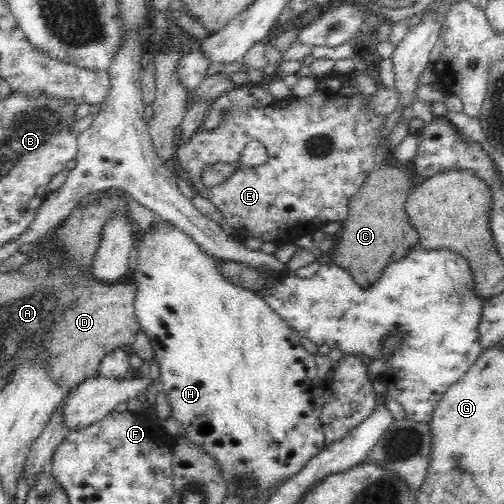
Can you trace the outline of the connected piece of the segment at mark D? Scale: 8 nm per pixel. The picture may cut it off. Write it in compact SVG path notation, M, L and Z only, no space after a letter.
M94 281L63 312L50 332L47 348L47 366L58 386L65 392L83 380L96 376L102 357L115 348L130 345L141 326L135 315L136 283Z

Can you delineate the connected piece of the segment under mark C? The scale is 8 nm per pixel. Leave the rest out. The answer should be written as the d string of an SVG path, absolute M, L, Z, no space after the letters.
M392 160L373 170L359 192L351 198L339 239L326 258L347 270L360 286L370 286L376 282L384 268L393 262L392 256L402 256L404 248L419 245L420 235L405 209L406 199L413 188L408 174Z

